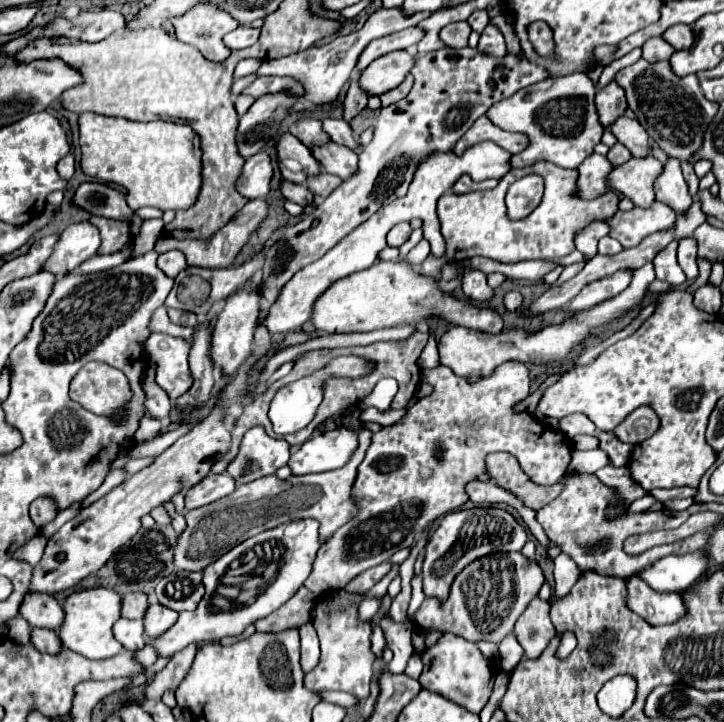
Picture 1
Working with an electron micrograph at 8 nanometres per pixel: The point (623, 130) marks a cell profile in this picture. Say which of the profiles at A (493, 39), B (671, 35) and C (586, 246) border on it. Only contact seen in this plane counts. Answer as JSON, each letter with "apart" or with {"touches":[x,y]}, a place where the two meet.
{"A":"apart","B":"apart","C":"apart"}

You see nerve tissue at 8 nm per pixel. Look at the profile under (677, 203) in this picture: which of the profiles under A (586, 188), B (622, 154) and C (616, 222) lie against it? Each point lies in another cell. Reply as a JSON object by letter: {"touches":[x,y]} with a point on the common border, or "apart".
{"A":"apart","B":"apart","C":{"touches":[666,204]}}

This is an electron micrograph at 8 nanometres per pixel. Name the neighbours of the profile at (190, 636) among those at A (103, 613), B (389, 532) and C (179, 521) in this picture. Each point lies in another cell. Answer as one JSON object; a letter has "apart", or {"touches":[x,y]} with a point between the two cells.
{"A":"apart","B":{"touches":[312,563]},"C":"apart"}

